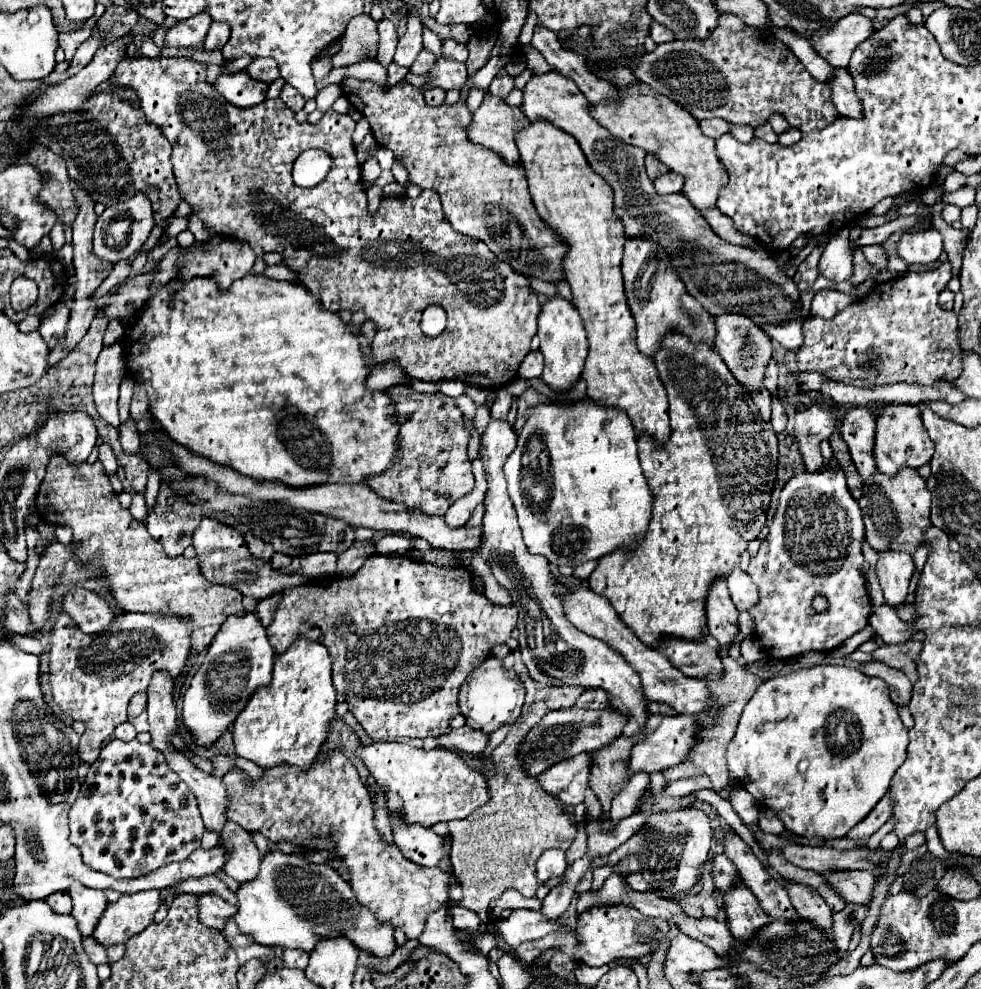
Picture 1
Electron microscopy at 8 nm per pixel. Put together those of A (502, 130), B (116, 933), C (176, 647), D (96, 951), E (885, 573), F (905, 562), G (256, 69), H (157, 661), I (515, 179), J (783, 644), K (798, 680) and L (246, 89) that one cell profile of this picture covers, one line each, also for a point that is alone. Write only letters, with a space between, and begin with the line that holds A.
A
B
C H
D
E F
G
I
J
K
L

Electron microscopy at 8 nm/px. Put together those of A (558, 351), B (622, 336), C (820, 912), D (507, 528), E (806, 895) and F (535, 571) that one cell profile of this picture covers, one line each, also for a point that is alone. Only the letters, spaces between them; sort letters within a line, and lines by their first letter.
A
B
C E
D F

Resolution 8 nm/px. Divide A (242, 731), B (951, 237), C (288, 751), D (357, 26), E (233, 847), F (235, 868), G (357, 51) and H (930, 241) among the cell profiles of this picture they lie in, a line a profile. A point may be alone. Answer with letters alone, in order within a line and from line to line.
A C
B
D G
E F
H

